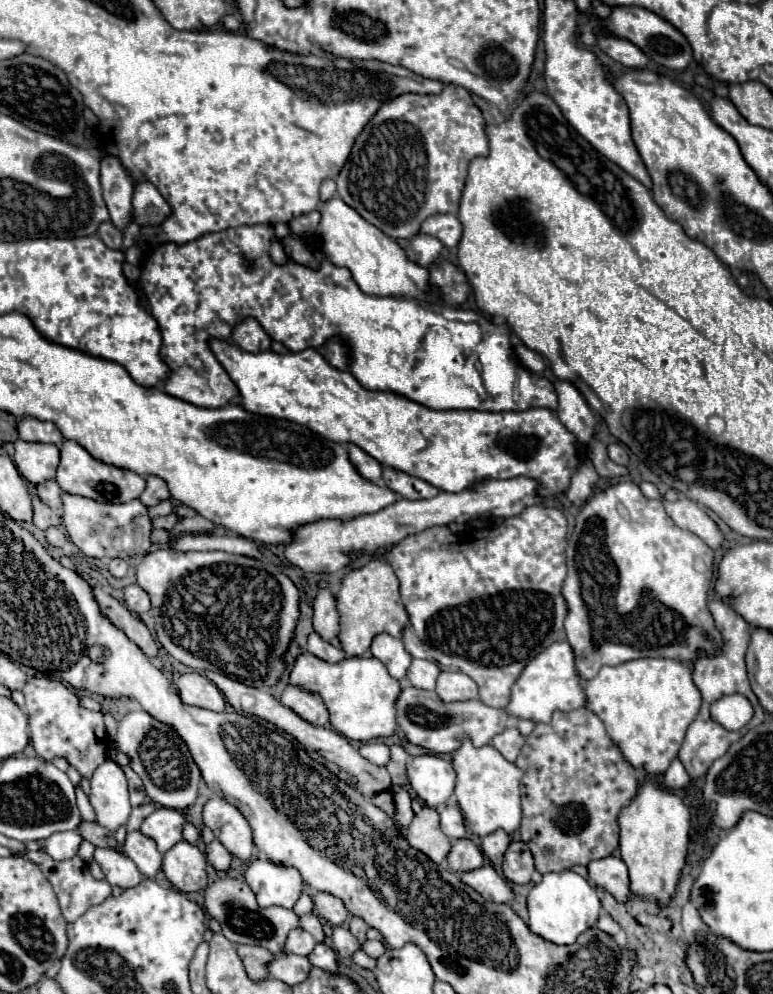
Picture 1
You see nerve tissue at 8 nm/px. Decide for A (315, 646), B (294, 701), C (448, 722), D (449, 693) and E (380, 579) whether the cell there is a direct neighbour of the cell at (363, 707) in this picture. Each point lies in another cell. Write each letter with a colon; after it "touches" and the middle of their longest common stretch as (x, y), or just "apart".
A: touches (323, 659)
B: touches (316, 693)
C: touches (395, 707)
D: apart
E: touches (357, 656)

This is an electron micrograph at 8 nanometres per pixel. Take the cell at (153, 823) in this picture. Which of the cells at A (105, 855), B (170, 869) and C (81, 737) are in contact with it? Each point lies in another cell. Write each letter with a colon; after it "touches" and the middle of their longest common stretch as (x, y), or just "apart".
A: apart
B: touches (172, 846)
C: apart

